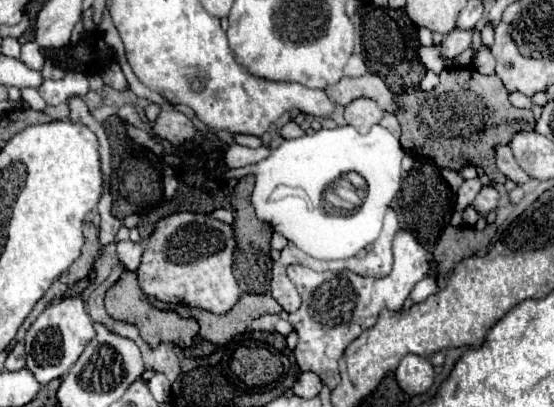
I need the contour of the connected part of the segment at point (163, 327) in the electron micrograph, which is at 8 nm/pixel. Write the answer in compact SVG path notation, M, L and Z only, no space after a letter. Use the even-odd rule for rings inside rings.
M123 272L119 282L107 290L105 294L105 306L107 306L107 312L111 318L119 320L119 322L127 322L127 324L133 324L141 338L151 346L159 346L161 342L171 342L175 346L189 346L193 342L193 338L199 334L199 324L193 320L193 318L181 318L177 316L175 312L163 312L163 310L157 310L149 304L147 296L143 296L139 284L137 284L137 276L135 272Z

